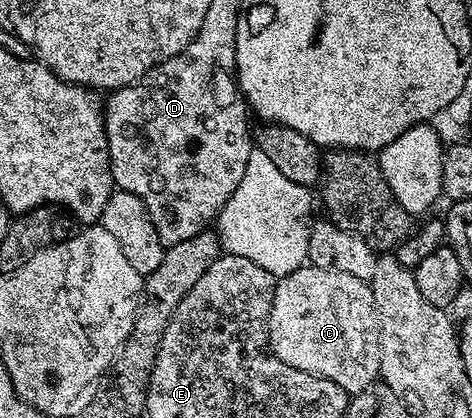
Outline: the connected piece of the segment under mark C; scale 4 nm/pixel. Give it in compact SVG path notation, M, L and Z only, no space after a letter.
M309 264L285 274L274 287L268 346L284 364L340 384L347 396L360 393L380 378L380 332L370 283Z

